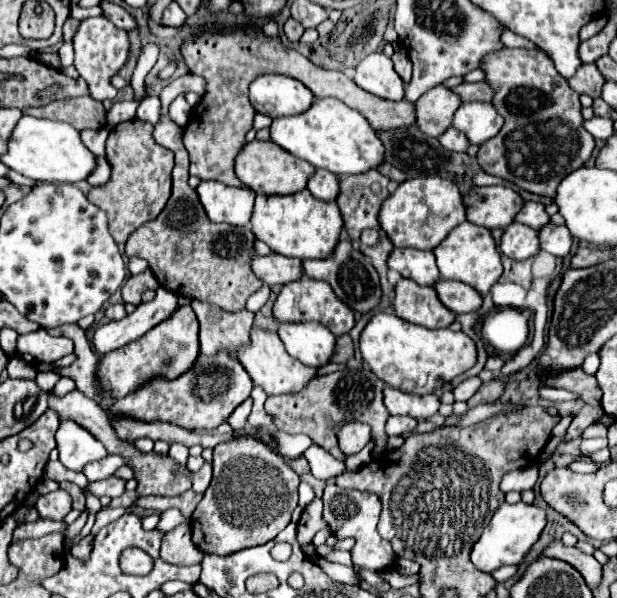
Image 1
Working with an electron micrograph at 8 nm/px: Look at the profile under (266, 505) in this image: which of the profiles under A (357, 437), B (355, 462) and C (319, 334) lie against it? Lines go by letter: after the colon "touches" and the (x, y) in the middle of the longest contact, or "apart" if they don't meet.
A: apart
B: apart
C: apart

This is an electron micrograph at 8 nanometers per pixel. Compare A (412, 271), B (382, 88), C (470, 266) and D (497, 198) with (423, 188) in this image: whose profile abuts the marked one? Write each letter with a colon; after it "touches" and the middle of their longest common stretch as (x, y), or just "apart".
A: touches (414, 248)
B: apart
C: touches (448, 234)
D: touches (463, 206)

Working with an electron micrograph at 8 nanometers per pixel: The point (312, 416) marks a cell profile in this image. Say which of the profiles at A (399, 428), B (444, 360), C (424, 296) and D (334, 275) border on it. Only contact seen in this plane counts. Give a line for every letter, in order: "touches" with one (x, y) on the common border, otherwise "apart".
A: touches (385, 425)
B: touches (373, 372)
C: apart
D: apart

